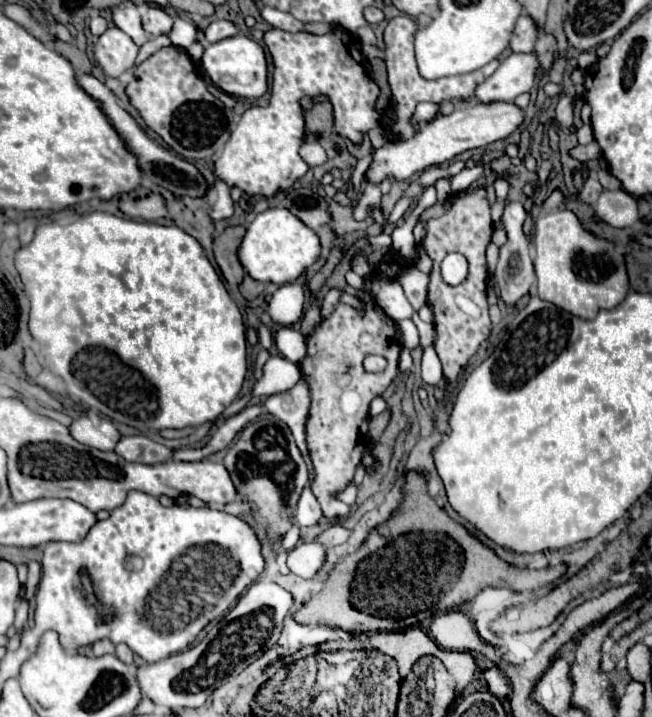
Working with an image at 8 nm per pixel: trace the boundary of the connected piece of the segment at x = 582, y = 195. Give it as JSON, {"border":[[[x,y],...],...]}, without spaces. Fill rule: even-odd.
{"border":[[[589,177],[589,179],[587,179],[585,183],[583,183],[583,187],[581,187],[581,191],[579,191],[579,199],[581,199],[581,201],[585,201],[585,203],[595,203],[601,191],[603,191],[603,187],[601,187],[601,183],[599,183],[597,179],[593,179],[593,177]]]}

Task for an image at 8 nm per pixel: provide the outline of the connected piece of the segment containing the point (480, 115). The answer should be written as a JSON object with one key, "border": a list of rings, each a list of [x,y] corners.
{"border":[[[479,103],[471,107],[461,107],[451,115],[441,115],[439,119],[427,123],[419,133],[409,139],[389,139],[383,147],[375,149],[373,159],[365,171],[365,181],[373,185],[381,185],[383,179],[405,181],[419,171],[451,161],[467,149],[477,149],[497,139],[509,137],[521,121],[523,111],[513,103],[491,103],[491,107],[483,107],[483,103]]]}

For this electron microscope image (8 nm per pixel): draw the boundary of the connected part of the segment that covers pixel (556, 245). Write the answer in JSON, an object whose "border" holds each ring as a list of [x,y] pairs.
{"border":[[[569,209],[539,217],[535,223],[533,241],[533,265],[541,299],[563,307],[581,319],[593,319],[599,309],[613,309],[625,299],[629,279],[623,253],[617,253],[609,241],[595,239],[591,233],[587,233],[575,213]]]}

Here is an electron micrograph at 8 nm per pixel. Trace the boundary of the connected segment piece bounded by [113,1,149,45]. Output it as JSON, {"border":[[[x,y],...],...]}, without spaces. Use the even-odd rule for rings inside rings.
{"border":[[[125,1],[113,9],[113,23],[121,31],[125,31],[137,45],[143,45],[149,39],[149,35],[141,27],[141,15],[131,1]]]}

